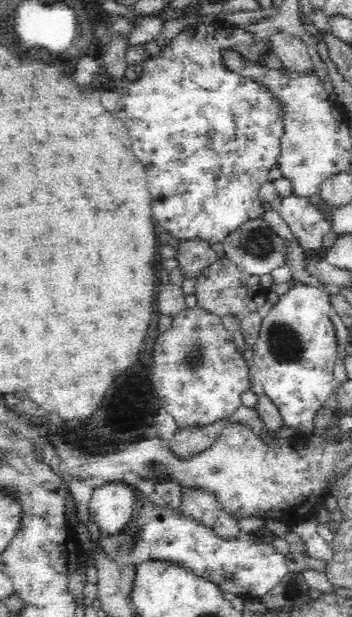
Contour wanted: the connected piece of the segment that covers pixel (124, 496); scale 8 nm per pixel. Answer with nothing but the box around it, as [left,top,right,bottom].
[88,481,137,537]

